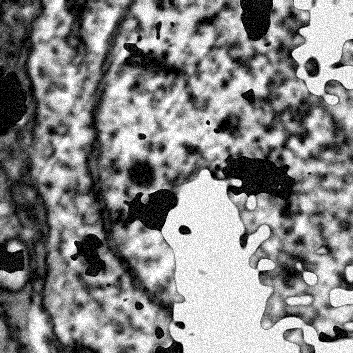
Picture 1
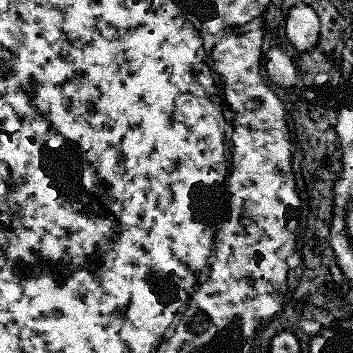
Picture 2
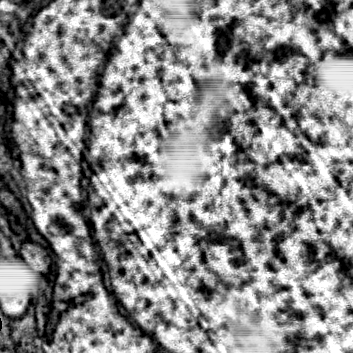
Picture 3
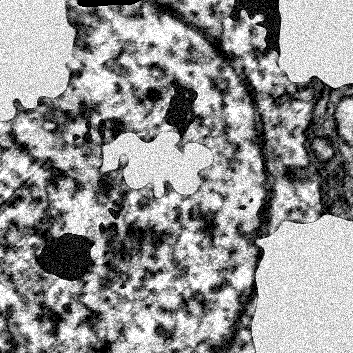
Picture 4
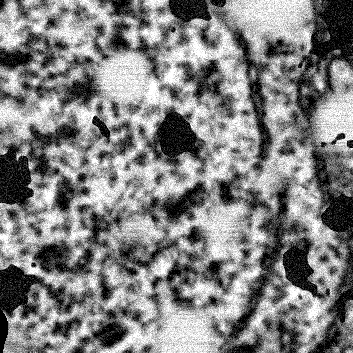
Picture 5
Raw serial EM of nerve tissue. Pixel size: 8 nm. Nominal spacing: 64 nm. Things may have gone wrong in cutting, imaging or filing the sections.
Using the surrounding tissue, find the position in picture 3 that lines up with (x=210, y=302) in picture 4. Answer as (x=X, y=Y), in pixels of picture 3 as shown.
(x=128, y=91)

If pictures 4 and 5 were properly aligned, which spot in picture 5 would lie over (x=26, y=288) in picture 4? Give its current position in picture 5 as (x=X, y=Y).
(x=44, y=263)

